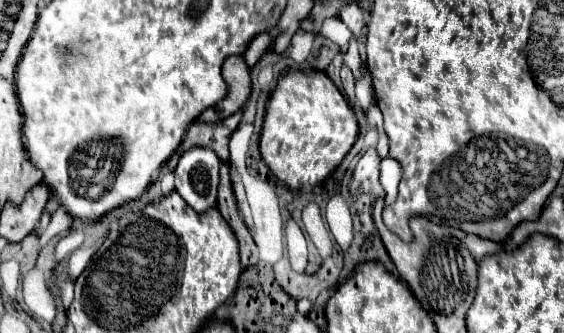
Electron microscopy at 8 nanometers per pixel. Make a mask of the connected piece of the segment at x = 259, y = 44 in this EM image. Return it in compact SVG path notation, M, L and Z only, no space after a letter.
M270 33L258 35L258 37L250 43L248 51L244 53L244 59L246 59L248 67L254 67L254 65L260 61L260 57L262 57L266 51L272 49L272 45L274 45L274 37L272 37Z

